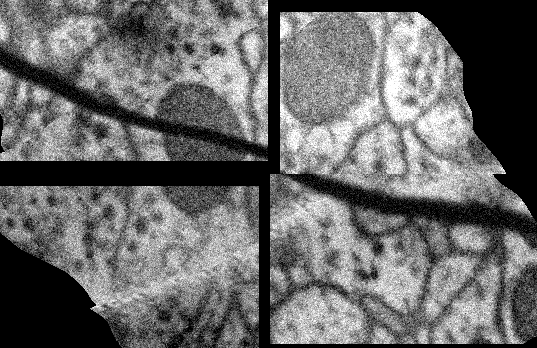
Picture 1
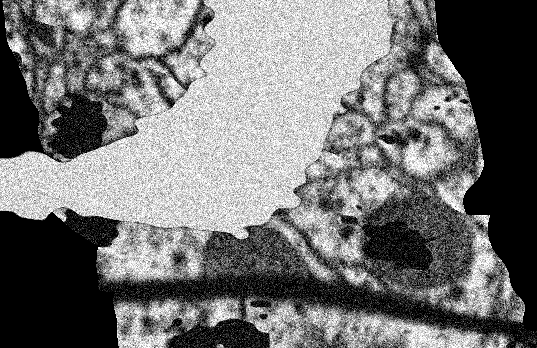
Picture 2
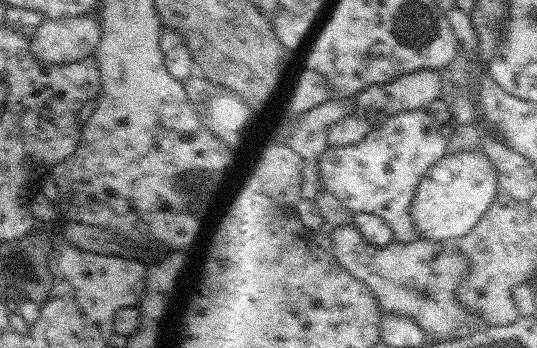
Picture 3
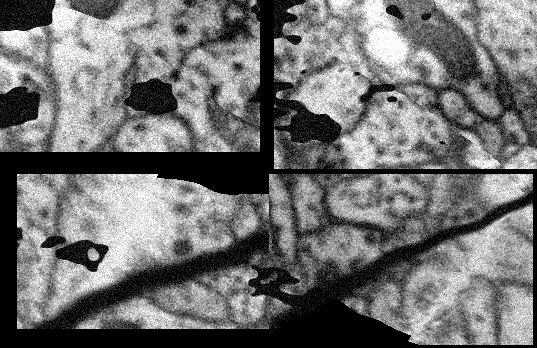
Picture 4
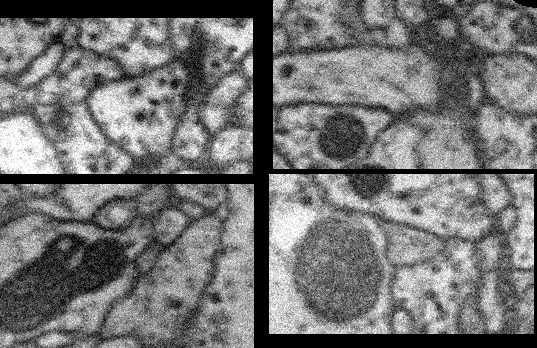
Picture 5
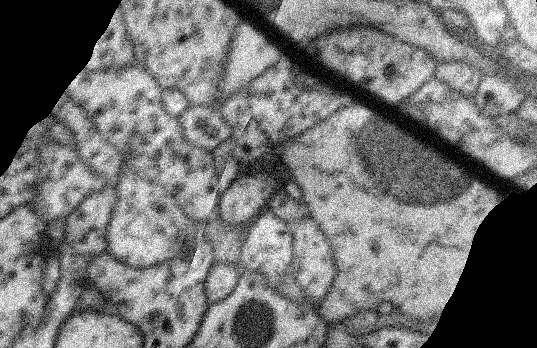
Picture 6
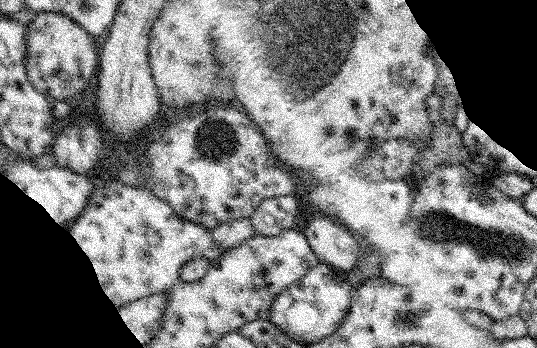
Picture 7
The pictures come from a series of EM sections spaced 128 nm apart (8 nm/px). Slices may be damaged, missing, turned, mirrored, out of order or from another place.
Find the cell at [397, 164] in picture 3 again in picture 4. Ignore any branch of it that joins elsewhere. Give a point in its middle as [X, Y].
[398, 130]

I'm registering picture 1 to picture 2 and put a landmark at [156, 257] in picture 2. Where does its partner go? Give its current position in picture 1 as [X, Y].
[150, 240]

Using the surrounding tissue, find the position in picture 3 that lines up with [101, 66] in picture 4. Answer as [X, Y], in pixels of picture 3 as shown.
[126, 102]

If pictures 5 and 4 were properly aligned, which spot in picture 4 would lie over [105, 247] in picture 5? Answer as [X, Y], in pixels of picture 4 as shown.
[455, 75]

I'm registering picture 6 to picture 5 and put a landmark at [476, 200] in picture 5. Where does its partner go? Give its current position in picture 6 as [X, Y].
[413, 37]

